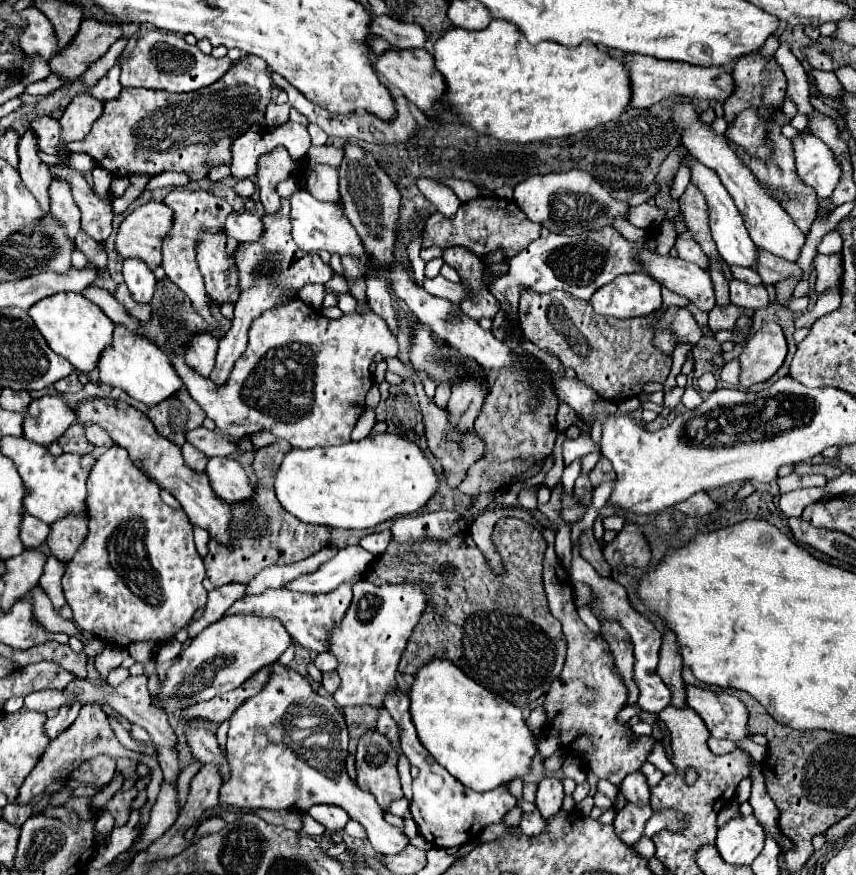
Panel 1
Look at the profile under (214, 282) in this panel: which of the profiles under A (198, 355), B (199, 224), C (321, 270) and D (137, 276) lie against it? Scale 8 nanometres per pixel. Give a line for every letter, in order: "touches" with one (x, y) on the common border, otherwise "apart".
A: apart
B: touches (198, 265)
C: touches (238, 277)
D: apart

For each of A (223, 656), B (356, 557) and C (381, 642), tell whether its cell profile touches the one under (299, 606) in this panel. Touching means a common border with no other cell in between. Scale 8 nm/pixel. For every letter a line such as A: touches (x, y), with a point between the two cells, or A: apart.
A: touches (266, 615)
B: touches (323, 592)
C: touches (343, 616)

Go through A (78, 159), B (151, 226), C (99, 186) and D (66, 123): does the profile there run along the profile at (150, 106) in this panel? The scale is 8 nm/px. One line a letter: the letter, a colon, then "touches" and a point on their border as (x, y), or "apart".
A: touches (86, 154)
B: apart
C: touches (105, 169)
D: touches (90, 129)

